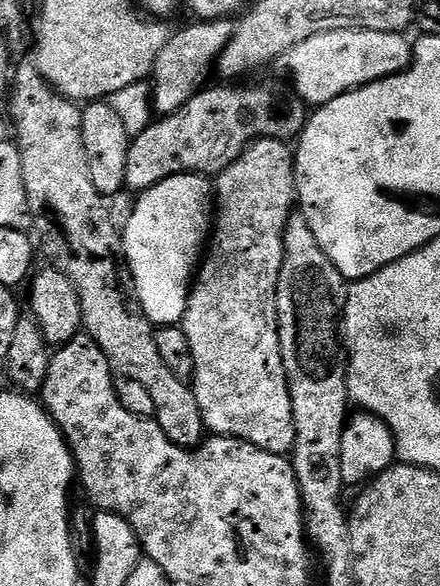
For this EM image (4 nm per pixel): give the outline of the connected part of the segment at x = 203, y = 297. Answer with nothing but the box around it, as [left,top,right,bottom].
[182,137,297,456]

